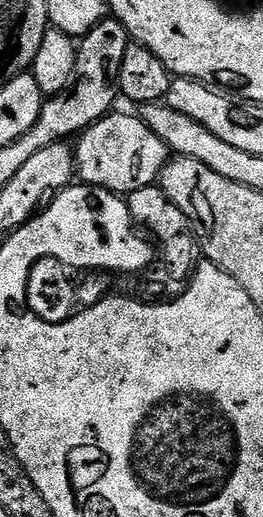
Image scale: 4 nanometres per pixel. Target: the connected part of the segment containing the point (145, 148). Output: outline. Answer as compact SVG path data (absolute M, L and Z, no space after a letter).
M117 113L106 114L76 139L75 174L86 186L98 186L112 194L128 196L160 179L163 168L171 160L171 151L136 113Z

